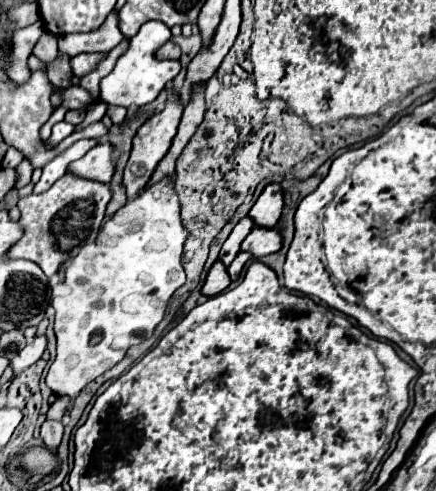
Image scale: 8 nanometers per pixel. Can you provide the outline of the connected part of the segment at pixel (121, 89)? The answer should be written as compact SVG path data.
M143 23L139 33L131 39L129 49L119 57L115 69L101 79L101 99L109 105L121 105L121 107L141 107L151 103L159 91L165 87L167 81L171 81L181 65L179 61L157 61L155 51L165 45L171 39L169 27L165 23Z

